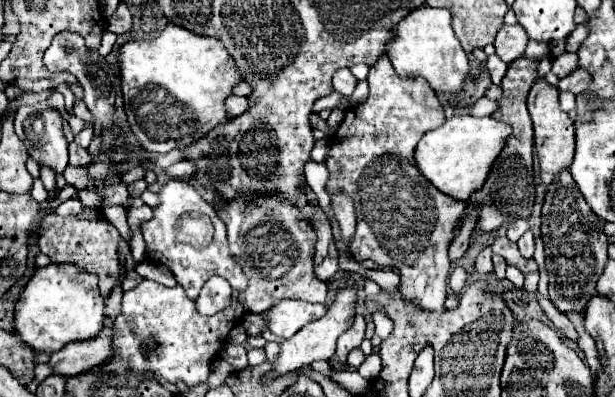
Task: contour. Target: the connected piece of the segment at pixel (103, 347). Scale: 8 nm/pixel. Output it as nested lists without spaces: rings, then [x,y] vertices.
[[[105,325],[95,339],[69,343],[53,353],[51,365],[59,375],[79,375],[79,371],[97,367],[103,359],[111,359],[111,325]]]

